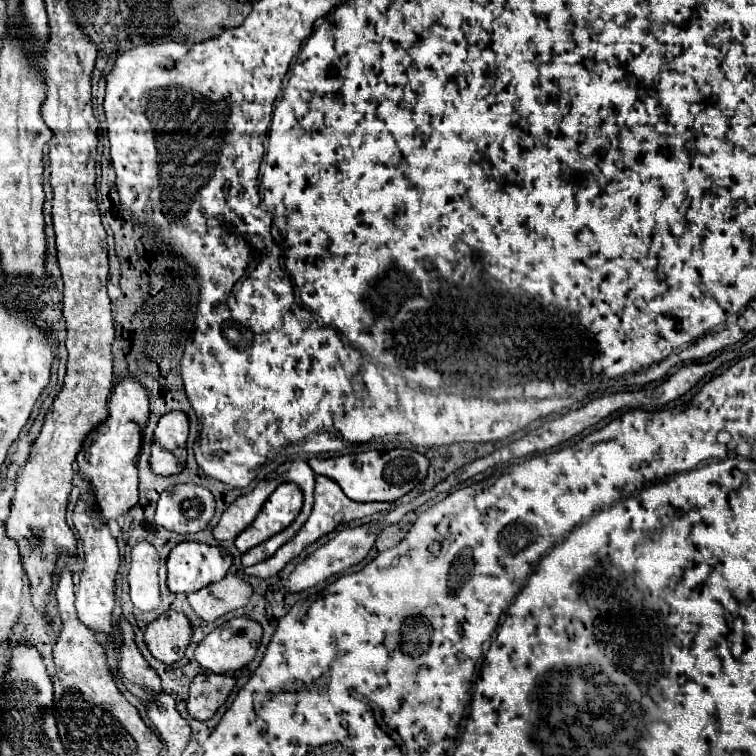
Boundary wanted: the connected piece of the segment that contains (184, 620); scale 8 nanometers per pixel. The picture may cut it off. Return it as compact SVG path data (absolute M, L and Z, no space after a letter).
M168 611L152 621L144 631L144 643L162 663L176 663L192 637L192 625L184 613Z

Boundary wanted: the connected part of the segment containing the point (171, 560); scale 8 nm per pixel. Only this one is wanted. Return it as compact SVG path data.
M182 541L168 555L168 589L192 593L220 581L232 565L232 555L214 545Z

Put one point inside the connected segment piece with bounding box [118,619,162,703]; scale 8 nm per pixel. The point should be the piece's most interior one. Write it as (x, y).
(139, 678)

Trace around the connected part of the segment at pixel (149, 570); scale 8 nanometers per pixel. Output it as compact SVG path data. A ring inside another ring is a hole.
M138 541L132 547L128 573L130 599L140 611L154 611L160 605L158 591L158 551L148 541Z

